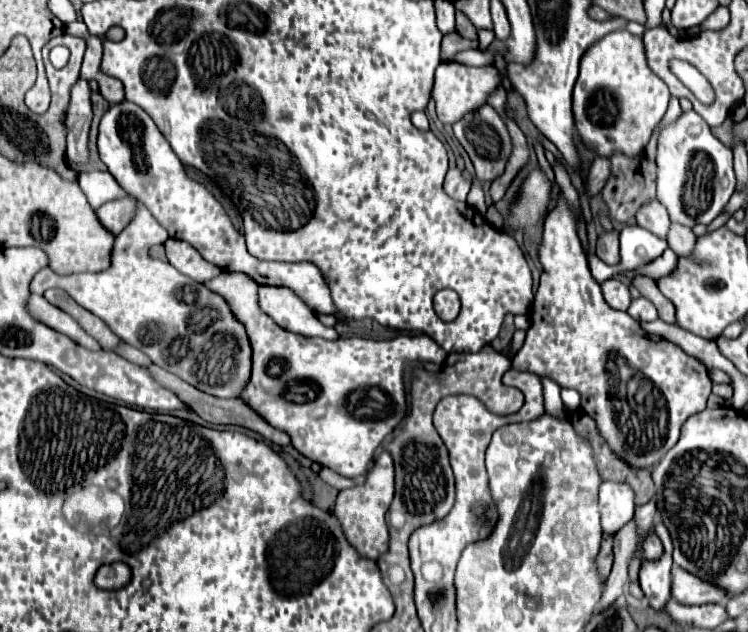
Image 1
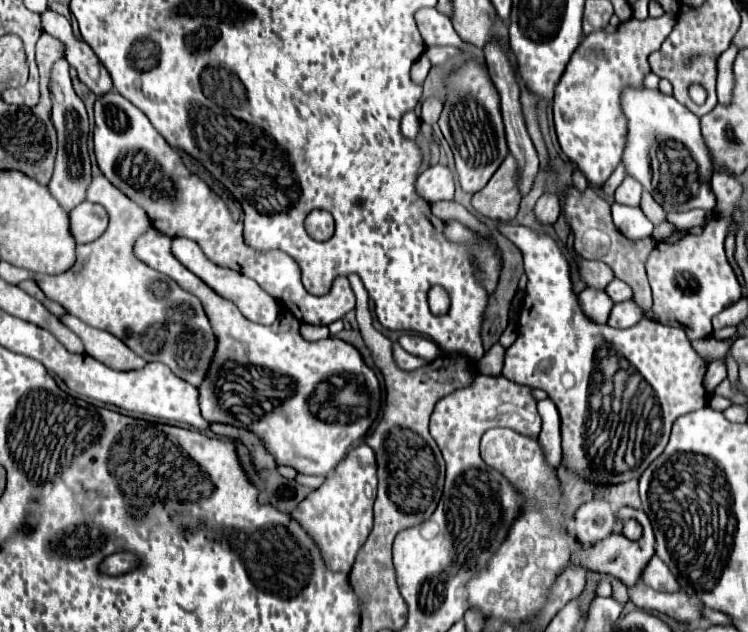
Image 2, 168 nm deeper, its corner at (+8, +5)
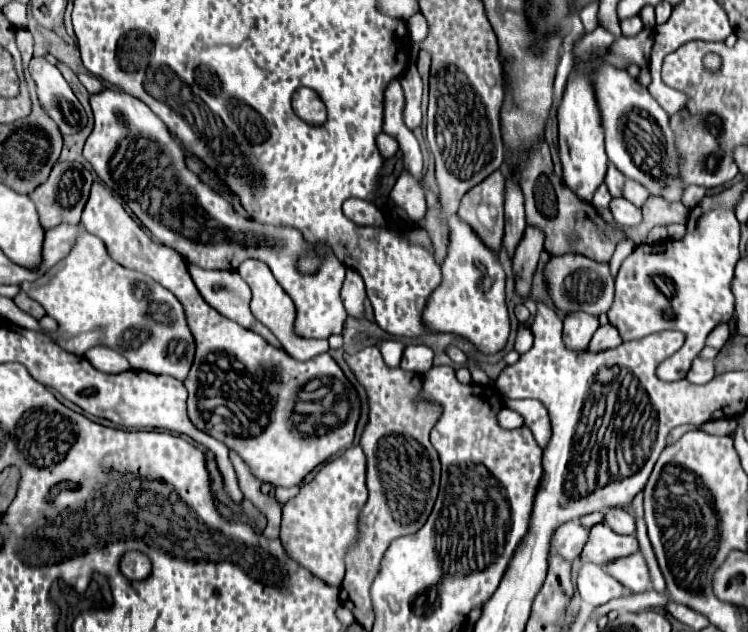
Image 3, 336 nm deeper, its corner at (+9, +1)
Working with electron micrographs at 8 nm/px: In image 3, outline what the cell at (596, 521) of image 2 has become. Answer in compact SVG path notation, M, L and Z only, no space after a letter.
M576 519L568 521L568 523L560 525L552 537L554 553L558 553L566 561L574 561L576 557L580 557L586 537L588 537L586 527L582 527Z

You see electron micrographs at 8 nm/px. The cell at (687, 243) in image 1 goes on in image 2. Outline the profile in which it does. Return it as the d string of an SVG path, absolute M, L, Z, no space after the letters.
M647 191L643 193L643 199L641 199L641 211L647 215L647 219L649 219L655 227L659 227L661 223L667 221L663 207L661 207L657 201L653 201L653 197L651 197Z

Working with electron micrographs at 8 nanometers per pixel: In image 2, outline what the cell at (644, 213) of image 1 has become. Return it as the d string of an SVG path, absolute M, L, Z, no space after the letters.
M627 175L625 181L615 191L615 201L621 205L639 207L641 205L641 193L643 193L643 187L633 177Z

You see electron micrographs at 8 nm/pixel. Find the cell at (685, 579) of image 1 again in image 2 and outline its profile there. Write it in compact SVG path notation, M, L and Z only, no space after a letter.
M657 555L649 561L649 565L643 573L643 583L653 587L655 591L667 591L667 593L681 591L681 585L677 585L677 579L673 577L673 573Z

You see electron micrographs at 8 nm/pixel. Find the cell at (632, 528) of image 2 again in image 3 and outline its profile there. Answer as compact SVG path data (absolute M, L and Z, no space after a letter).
M612 507L602 517L604 517L604 523L620 535L632 535L634 529L636 529L634 527L634 517L622 507Z

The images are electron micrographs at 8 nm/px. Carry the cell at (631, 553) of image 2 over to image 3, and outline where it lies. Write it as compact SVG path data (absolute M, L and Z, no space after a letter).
M598 523L590 529L582 557L596 565L606 565L618 557L626 557L638 551L638 541L632 535L618 535L608 525Z

